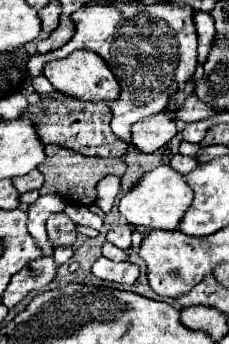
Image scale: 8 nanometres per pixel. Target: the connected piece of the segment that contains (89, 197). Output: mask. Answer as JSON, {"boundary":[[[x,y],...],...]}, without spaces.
{"boundary":[[[47,147],[47,159],[37,169],[45,177],[45,183],[39,189],[41,195],[51,195],[51,193],[59,195],[67,205],[93,205],[95,195],[97,195],[95,187],[97,187],[99,179],[103,179],[107,175],[125,175],[127,163],[121,157],[115,157],[115,159],[85,157],[67,147]]]}

